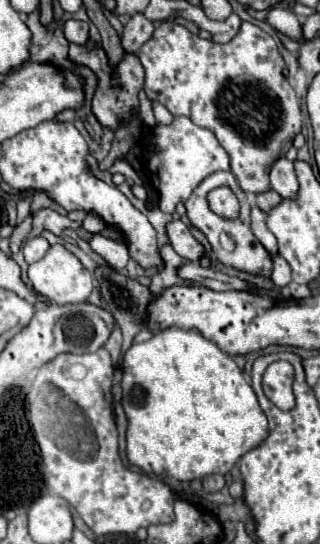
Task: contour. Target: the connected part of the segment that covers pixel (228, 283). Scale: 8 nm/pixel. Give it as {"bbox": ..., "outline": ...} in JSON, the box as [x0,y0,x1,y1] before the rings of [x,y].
{"bbox":[180,263,248,291],"outline":[[[186,263],[184,267],[180,267],[180,277],[190,279],[190,281],[200,283],[200,285],[206,285],[208,289],[214,289],[214,291],[248,289],[242,279],[232,277],[228,273],[222,273],[222,271],[216,271],[214,267],[202,267],[200,263]]]}

